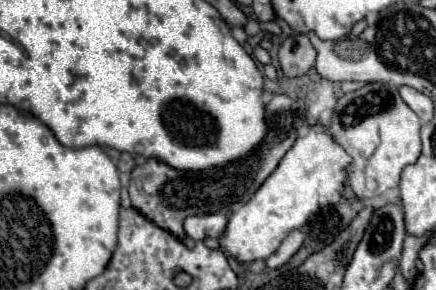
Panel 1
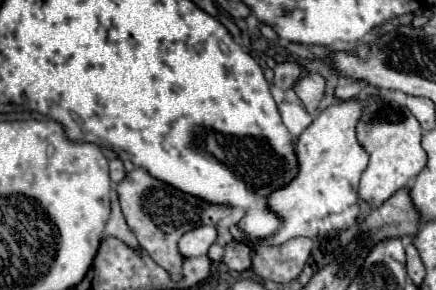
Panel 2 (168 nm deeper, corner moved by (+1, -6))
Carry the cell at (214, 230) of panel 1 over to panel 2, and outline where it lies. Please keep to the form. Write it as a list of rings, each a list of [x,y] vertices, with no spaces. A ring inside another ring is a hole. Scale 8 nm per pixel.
[[[214,225],[196,227],[186,235],[182,235],[178,249],[184,257],[200,257],[200,255],[206,255],[208,247],[216,241],[216,237],[218,237],[218,231]]]

